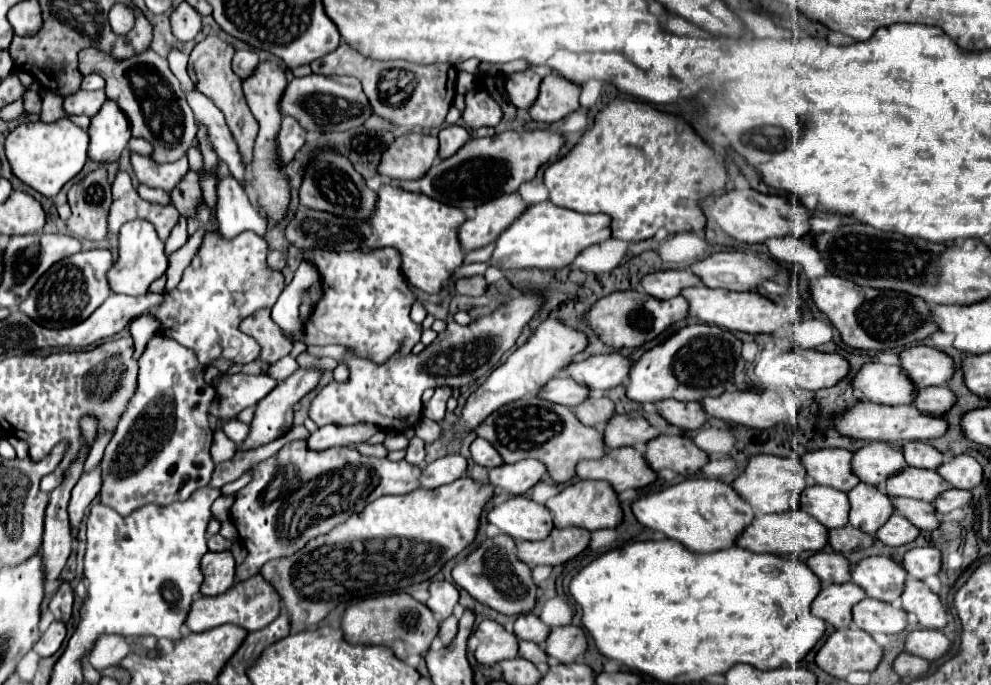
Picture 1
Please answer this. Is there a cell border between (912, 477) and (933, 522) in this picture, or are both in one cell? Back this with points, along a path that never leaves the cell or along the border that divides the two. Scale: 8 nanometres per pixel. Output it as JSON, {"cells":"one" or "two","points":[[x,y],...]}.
{"cells":"two","points":[[892,498],[914,498],[917,500],[924,500],[925,502],[933,503]]}

